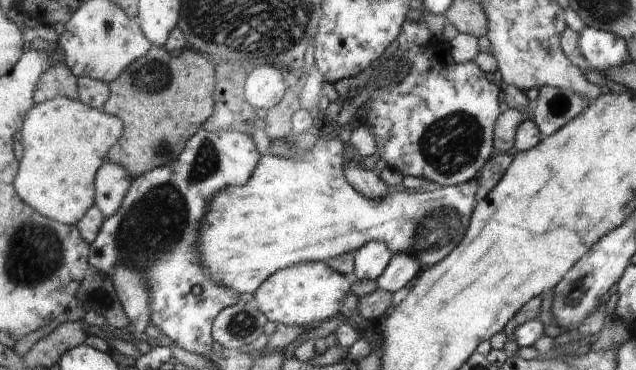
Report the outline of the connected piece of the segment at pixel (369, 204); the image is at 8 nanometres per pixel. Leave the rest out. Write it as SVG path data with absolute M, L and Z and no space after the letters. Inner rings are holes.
M334 133L333 140L319 140L303 160L273 156L268 152L261 156L247 185L227 186L213 197L209 214L200 229L197 252L201 264L219 286L225 285L237 294L255 293L265 280L281 269L305 262L325 262L359 250L371 241L383 242L392 254L417 256L421 266L427 268L443 261L464 240L475 206L475 190L480 188L477 179L464 185L419 190L389 187L383 198L373 200L357 192L344 178L344 144Z

